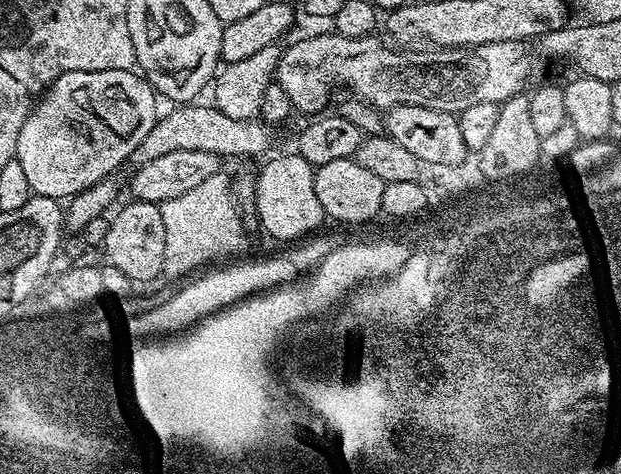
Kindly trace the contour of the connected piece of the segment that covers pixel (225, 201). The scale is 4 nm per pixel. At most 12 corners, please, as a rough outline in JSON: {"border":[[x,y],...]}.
{"border":[[219,172],[161,203],[162,274],[185,279],[245,248]]}

